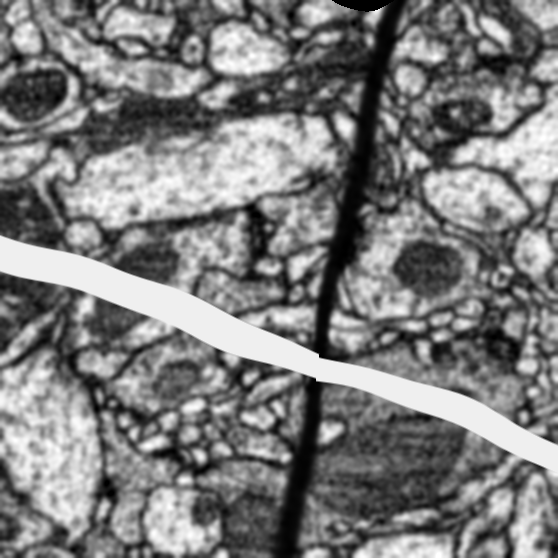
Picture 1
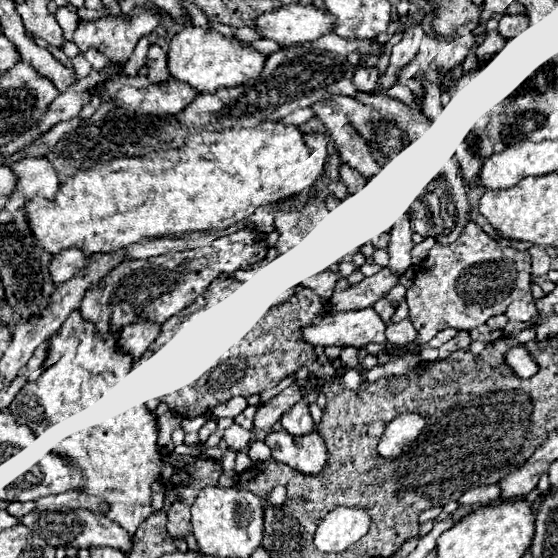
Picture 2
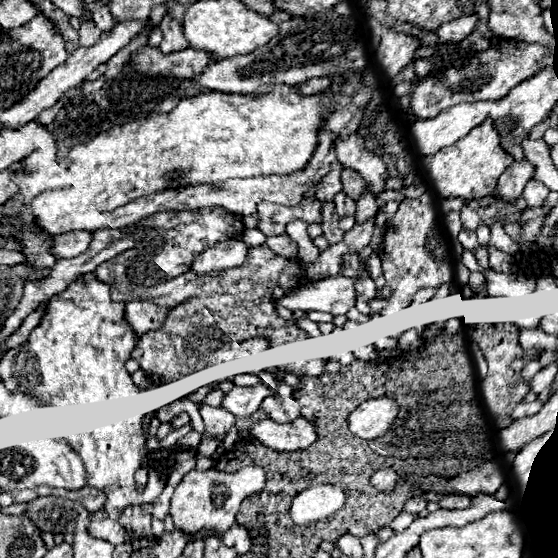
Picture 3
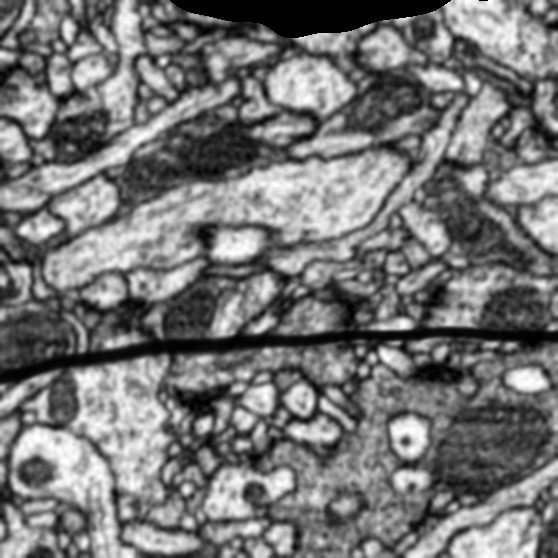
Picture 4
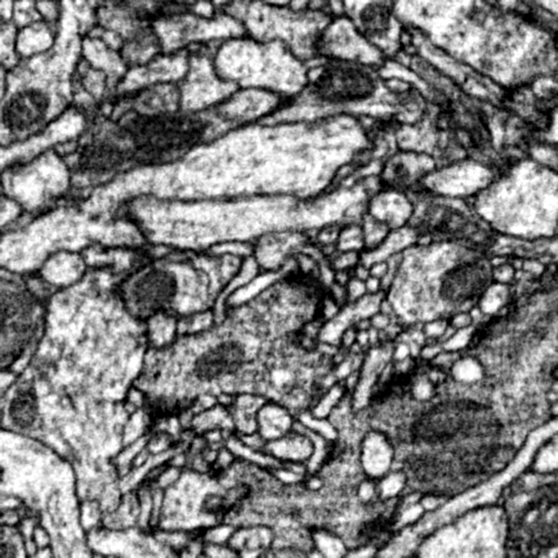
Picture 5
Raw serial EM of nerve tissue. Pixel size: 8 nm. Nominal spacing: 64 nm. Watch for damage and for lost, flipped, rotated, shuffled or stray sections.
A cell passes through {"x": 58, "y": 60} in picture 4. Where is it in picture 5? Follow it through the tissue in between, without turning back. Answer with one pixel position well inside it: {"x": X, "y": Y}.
{"x": 3, "y": 38}

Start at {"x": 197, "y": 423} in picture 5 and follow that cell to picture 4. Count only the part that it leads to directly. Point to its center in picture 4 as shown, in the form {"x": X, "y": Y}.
{"x": 262, "y": 400}

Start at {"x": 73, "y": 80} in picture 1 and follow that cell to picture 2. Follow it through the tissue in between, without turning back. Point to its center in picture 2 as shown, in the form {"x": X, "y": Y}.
{"x": 6, "y": 105}

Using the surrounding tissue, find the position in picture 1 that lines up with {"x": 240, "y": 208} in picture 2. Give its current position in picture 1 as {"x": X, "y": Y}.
{"x": 253, "y": 189}

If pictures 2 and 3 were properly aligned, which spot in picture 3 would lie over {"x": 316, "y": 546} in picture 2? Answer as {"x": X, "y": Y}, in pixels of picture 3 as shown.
{"x": 292, "y": 518}

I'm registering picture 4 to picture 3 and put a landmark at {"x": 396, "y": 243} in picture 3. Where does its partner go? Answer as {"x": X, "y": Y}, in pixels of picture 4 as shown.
{"x": 444, "y": 305}

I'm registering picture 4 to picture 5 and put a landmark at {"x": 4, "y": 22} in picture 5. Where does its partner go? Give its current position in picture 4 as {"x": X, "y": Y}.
{"x": 65, "y": 51}

